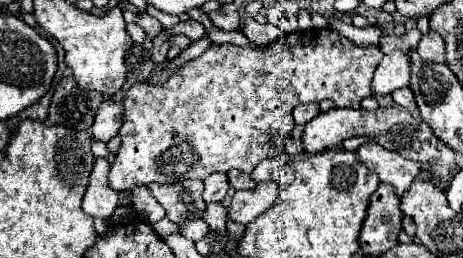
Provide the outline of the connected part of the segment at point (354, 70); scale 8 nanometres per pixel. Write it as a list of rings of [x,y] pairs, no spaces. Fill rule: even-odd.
[[[311,28],[311,30],[297,30],[297,32],[291,32],[291,34],[285,34],[283,38],[275,40],[273,44],[269,46],[263,46],[263,48],[243,48],[243,46],[233,46],[233,44],[211,44],[209,50],[187,62],[185,66],[181,66],[181,70],[177,70],[177,74],[173,74],[165,84],[157,84],[157,86],[143,86],[143,84],[133,84],[127,92],[125,92],[125,98],[123,98],[123,106],[125,106],[125,112],[123,112],[123,126],[121,126],[121,148],[115,156],[115,162],[111,166],[111,172],[109,172],[109,186],[113,190],[133,190],[135,186],[139,184],[151,184],[151,182],[179,182],[179,180],[187,180],[187,178],[207,178],[209,174],[213,172],[229,172],[233,168],[241,170],[241,172],[247,172],[251,174],[253,168],[265,160],[265,158],[273,158],[273,156],[279,156],[279,158],[287,158],[291,160],[291,156],[287,152],[283,152],[281,148],[277,148],[271,138],[277,130],[281,130],[281,126],[287,126],[287,136],[291,134],[291,128],[293,128],[293,116],[291,116],[291,110],[297,106],[297,104],[319,104],[321,100],[333,100],[333,104],[337,104],[339,108],[345,108],[345,106],[351,106],[351,108],[361,108],[361,100],[365,96],[371,96],[371,76],[375,72],[375,68],[379,66],[379,60],[383,58],[383,52],[377,44],[369,44],[369,46],[359,46],[355,44],[353,40],[349,38],[343,38],[339,36],[335,30],[331,28],[323,28],[323,30],[317,30],[317,28]]]

